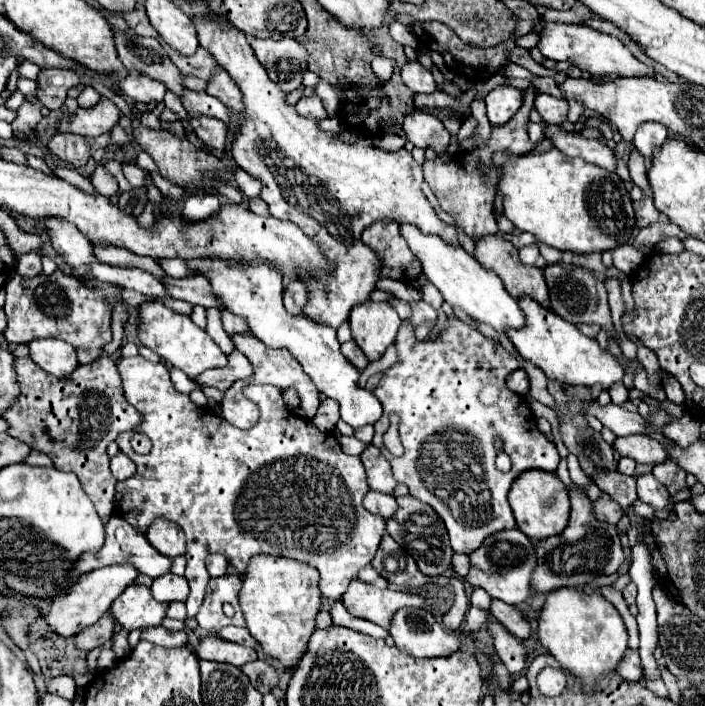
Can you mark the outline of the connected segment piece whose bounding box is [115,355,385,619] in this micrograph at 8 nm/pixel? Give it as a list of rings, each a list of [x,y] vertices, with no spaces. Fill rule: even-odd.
[[[135,355],[135,357],[121,357],[117,359],[117,369],[119,369],[119,375],[121,375],[121,385],[123,385],[123,393],[125,393],[125,399],[141,413],[141,423],[131,429],[131,431],[125,431],[117,437],[117,443],[121,447],[121,451],[137,465],[137,473],[125,481],[119,481],[115,485],[115,507],[117,511],[121,513],[121,517],[131,523],[137,531],[145,533],[147,531],[147,525],[153,523],[153,519],[157,517],[165,517],[173,523],[177,523],[183,531],[185,531],[185,537],[187,537],[187,569],[185,569],[185,579],[189,581],[190,592],[185,601],[187,617],[193,619],[203,603],[205,592],[207,589],[207,583],[209,583],[209,573],[205,569],[205,557],[209,553],[221,553],[229,559],[229,563],[237,569],[239,575],[247,573],[247,565],[251,561],[253,555],[275,555],[275,557],[289,557],[289,559],[297,559],[297,561],[303,561],[311,567],[315,567],[319,571],[319,591],[323,597],[327,599],[341,599],[341,595],[345,593],[345,589],[349,587],[351,579],[357,577],[357,573],[369,565],[375,557],[375,551],[381,543],[381,537],[385,533],[385,519],[379,517],[379,515],[371,515],[367,509],[363,509],[363,493],[369,491],[369,485],[367,485],[367,475],[365,475],[365,467],[361,463],[359,457],[351,457],[351,455],[345,455],[339,441],[335,439],[333,433],[321,433],[309,419],[301,419],[297,417],[293,411],[289,411],[283,403],[283,397],[281,397],[281,389],[275,389],[273,385],[247,385],[243,391],[245,391],[245,397],[249,397],[253,403],[259,405],[259,411],[261,411],[261,417],[259,417],[259,423],[247,431],[227,423],[225,419],[217,417],[215,413],[211,413],[209,409],[203,409],[203,407],[197,407],[189,395],[185,393],[179,393],[175,391],[171,379],[169,379],[169,369],[163,365],[163,363],[151,363],[147,359],[143,359],[141,355]],[[133,433],[145,433],[151,441],[153,441],[153,449],[147,453],[147,455],[137,455],[133,449],[131,449],[131,437]]]

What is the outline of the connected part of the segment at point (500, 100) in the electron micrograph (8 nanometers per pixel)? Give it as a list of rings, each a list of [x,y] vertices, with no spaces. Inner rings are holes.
[[[495,87],[485,97],[487,117],[491,125],[507,123],[523,105],[523,91],[515,87]]]

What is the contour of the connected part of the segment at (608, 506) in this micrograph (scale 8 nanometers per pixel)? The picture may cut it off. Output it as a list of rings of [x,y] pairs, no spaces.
[[[603,493],[597,501],[593,501],[593,513],[599,517],[599,521],[617,525],[617,521],[623,517],[623,509],[617,501],[613,501],[607,493]]]

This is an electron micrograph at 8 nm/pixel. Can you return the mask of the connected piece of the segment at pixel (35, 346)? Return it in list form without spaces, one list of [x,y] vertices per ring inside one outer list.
[[[39,339],[29,343],[31,359],[49,375],[67,377],[79,365],[77,353],[71,345],[63,343],[61,339]]]

